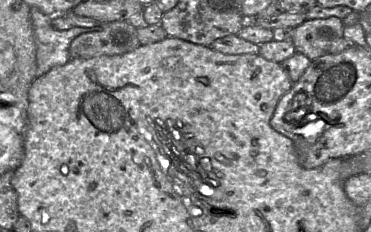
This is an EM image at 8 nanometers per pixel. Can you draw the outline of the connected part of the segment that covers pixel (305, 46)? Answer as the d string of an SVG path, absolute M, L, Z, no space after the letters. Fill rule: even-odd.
M337 17L305 20L293 28L292 42L296 52L311 61L327 53L333 42L343 37L344 23Z

